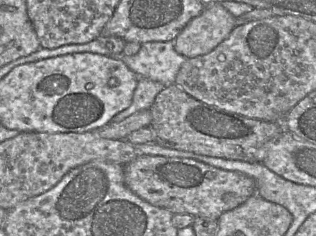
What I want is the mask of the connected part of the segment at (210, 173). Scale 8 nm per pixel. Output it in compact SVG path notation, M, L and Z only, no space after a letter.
M138 155L124 165L124 180L132 192L154 206L165 208L173 214L216 220L224 212L243 204L257 191L255 181L243 173L179 157Z

